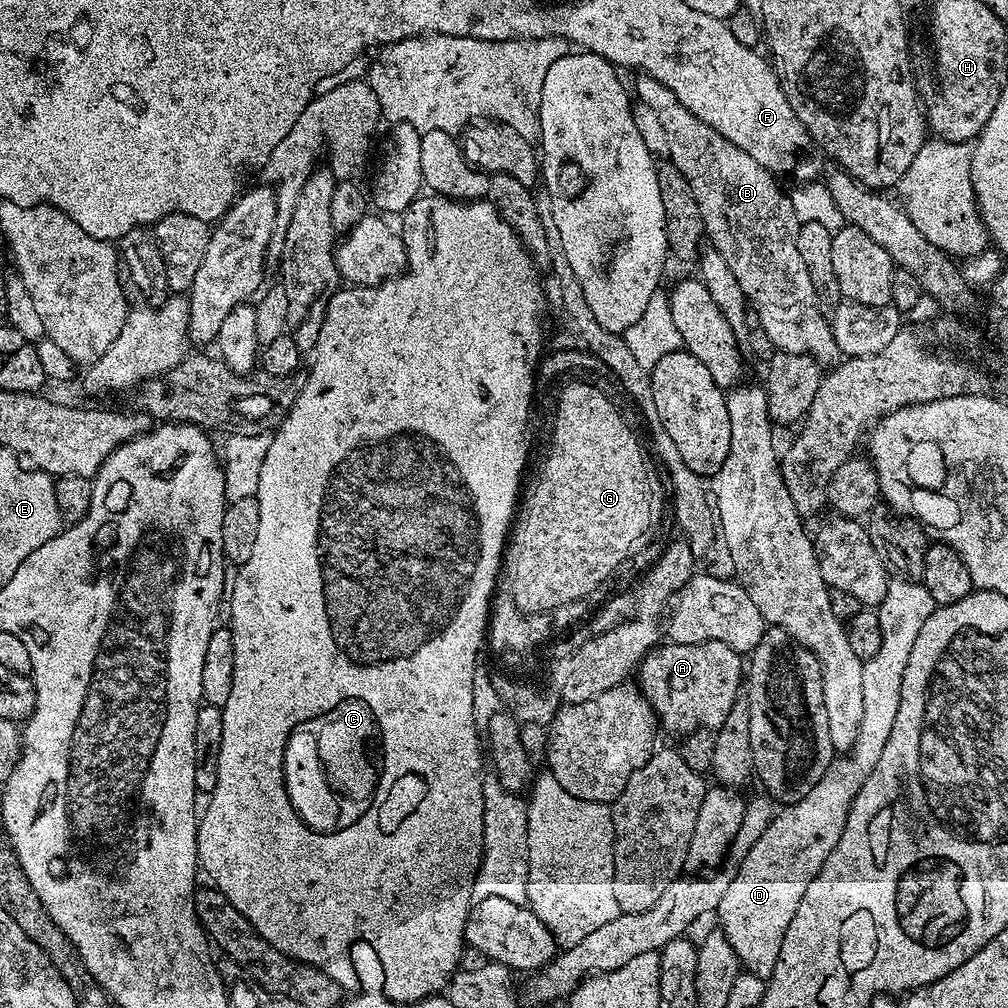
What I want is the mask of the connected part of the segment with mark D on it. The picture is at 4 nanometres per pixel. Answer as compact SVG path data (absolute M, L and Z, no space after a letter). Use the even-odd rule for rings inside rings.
M806 794L800 800L787 805L784 812L777 811L773 815L770 826L762 830L762 838L750 846L746 858L736 869L730 887L716 907L715 915L720 916L719 931L730 942L734 954L740 959L740 967L745 973L753 972L756 976L767 978L771 976L774 966L778 962L778 954L782 950L782 938L790 926L790 918L796 916L798 902L804 900L806 886L810 886L812 879L822 870L826 858L836 851L838 840L834 840L834 824L828 824L828 802L826 800L808 800Z

